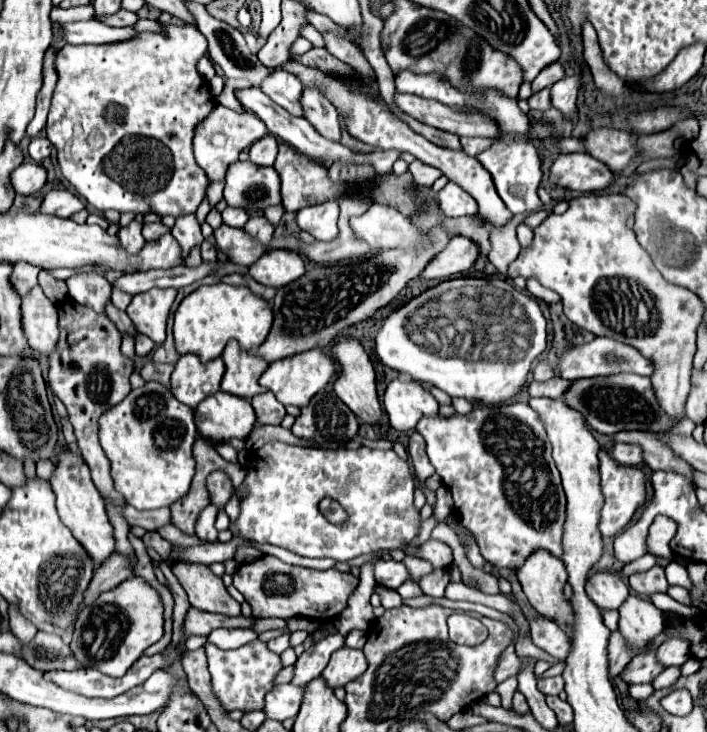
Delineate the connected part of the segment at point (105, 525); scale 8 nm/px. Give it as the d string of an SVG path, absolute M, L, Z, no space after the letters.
M70 450L60 452L56 456L56 466L50 476L50 486L56 494L58 516L72 530L74 538L90 552L90 556L94 558L94 564L100 566L102 560L106 560L106 556L110 556L114 552L114 534L112 534L112 526L106 516L104 500L102 500L100 492L94 488L94 482L90 480L90 472L88 472L82 456L74 454Z

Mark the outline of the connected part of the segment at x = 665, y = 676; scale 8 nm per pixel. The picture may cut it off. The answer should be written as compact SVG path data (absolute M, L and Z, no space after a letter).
M670 666L670 668L666 668L656 680L654 680L654 688L656 690L660 690L660 688L668 688L668 686L672 686L672 684L676 684L676 680L680 678L680 668L676 668L676 666Z

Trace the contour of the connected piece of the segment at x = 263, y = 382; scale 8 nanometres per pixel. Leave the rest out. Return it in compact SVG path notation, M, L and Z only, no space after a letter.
M316 348L316 350L302 352L298 356L290 356L286 360L278 360L278 362L270 364L258 382L266 390L270 390L280 404L304 408L310 402L310 398L318 390L322 390L332 378L336 378L336 364L334 364L334 360L328 356L328 352Z

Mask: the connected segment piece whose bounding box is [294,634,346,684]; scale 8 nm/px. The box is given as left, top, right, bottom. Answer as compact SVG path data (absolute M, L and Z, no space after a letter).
M334 634L334 636L326 636L320 642L316 642L310 650L306 650L298 662L296 662L296 672L294 672L294 684L308 684L310 680L318 678L322 674L322 670L326 668L330 654L340 650L344 646L344 636L342 634Z

